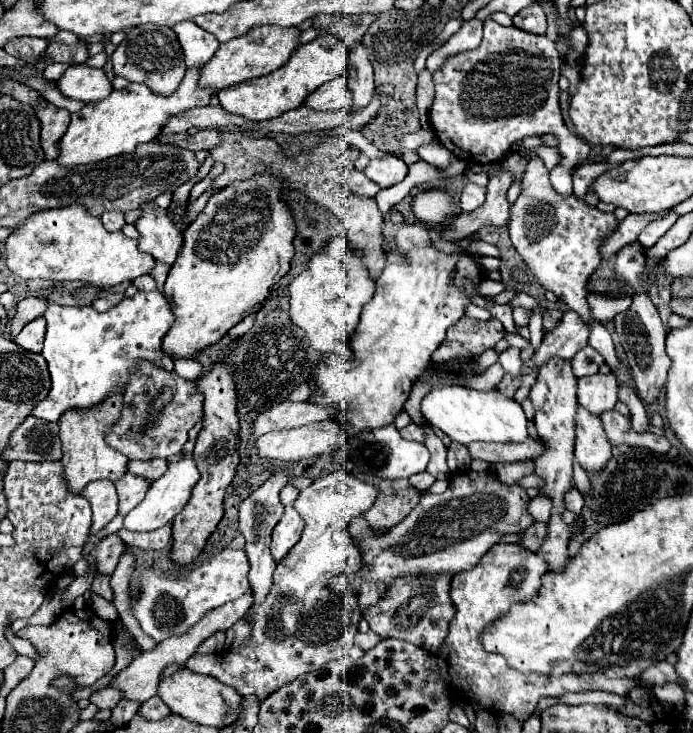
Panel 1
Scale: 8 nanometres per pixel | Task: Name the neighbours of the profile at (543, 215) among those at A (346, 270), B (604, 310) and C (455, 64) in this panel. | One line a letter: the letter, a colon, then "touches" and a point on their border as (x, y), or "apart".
A: apart
B: touches (590, 312)
C: touches (554, 188)

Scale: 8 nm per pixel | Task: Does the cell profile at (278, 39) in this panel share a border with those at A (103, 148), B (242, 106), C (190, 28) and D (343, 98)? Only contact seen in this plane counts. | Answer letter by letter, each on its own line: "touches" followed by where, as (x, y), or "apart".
A: touches (201, 87)
B: touches (260, 76)
C: touches (213, 55)
D: apart

